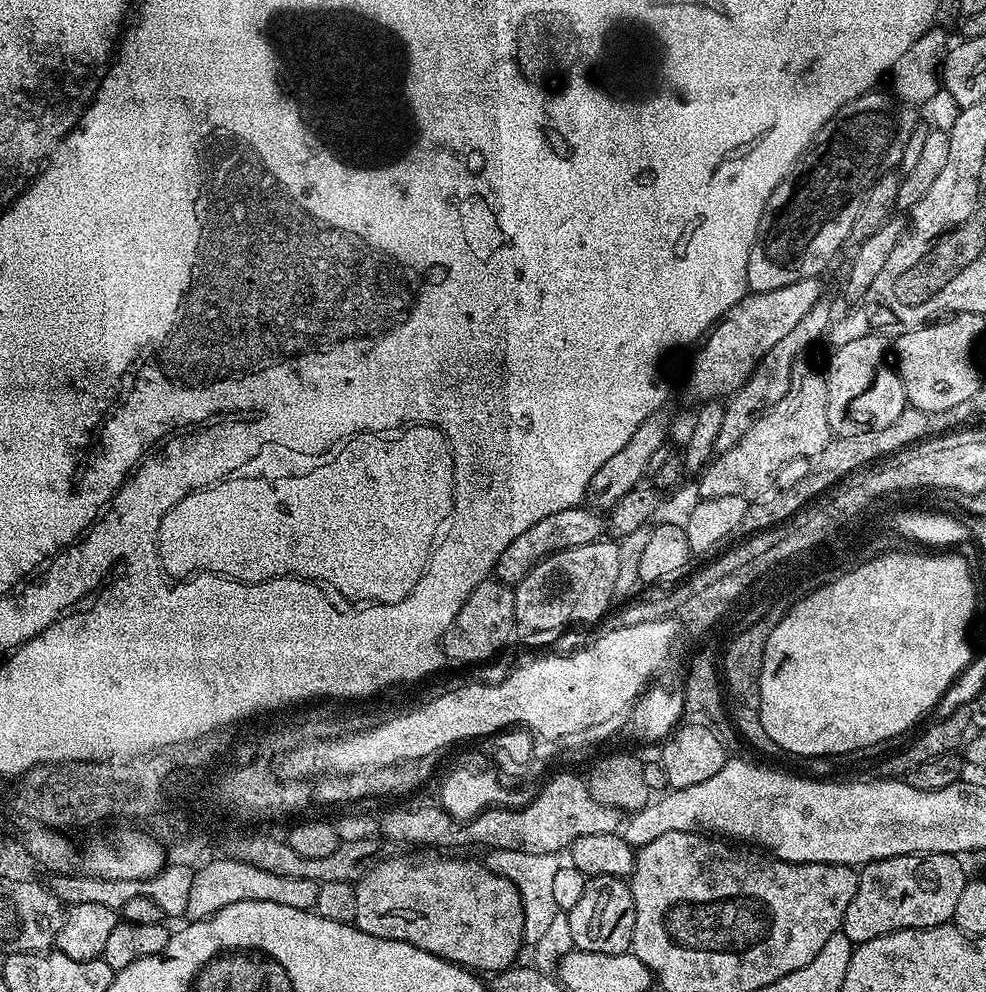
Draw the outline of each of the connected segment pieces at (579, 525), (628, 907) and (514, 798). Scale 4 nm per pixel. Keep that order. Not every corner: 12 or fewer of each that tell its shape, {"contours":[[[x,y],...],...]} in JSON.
{"contours":[[[587,506],[558,510],[502,550],[495,579],[518,585],[539,560],[601,539]],[[594,876],[567,911],[579,951],[632,947],[634,898],[621,877]],[[478,750],[441,763],[435,787],[454,816],[490,800],[510,814],[541,785],[506,775]]]}

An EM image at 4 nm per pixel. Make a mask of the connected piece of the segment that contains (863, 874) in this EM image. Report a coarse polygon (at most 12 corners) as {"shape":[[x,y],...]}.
{"shape":[[950,852],[874,860],[842,931],[855,946],[949,923],[966,883]]}

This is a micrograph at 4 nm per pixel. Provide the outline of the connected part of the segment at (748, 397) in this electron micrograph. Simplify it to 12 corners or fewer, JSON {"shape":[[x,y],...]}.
{"shape":[[822,298],[727,397],[717,453],[786,398],[833,323]]}

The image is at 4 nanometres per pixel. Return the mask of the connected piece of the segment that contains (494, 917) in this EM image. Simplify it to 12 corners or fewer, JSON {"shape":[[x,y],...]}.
{"shape":[[386,860],[355,927],[480,974],[517,963],[518,890],[472,860]]}

